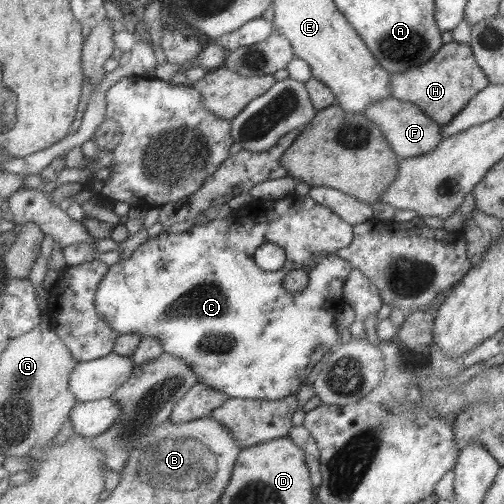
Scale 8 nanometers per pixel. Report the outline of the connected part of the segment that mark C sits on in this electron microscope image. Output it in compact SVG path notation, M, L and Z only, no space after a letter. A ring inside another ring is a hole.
M289 194L277 200L266 201L265 199L252 199L243 207L232 210L225 218L217 218L203 223L191 225L181 234L171 234L165 230L154 237L149 237L141 243L121 263L112 264L103 280L96 288L95 307L101 318L108 321L113 330L121 334L139 334L141 337L156 338L161 343L163 352L180 358L196 376L196 382L205 384L209 388L222 392L229 398L277 400L285 396L295 395L300 384L304 383L307 374L313 366L320 364L331 349L339 342L340 335L335 327L335 314L343 310L346 302L342 296L343 283L352 269L352 266L343 258L336 257L336 250L350 244L352 239L352 227L337 216L326 206L317 204L308 196L298 197ZM273 242L284 250L286 259L281 268L275 271L264 271L259 269L253 262L253 252L260 244ZM289 270L303 270L307 273L307 285L297 294L289 294L281 285L283 276Z

